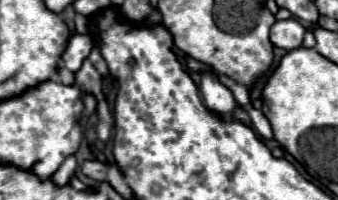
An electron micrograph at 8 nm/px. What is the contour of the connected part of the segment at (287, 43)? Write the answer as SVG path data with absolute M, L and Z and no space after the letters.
M295 18L277 20L271 26L271 42L273 42L273 46L283 48L283 50L299 48L303 44L303 34L305 34L305 28Z

